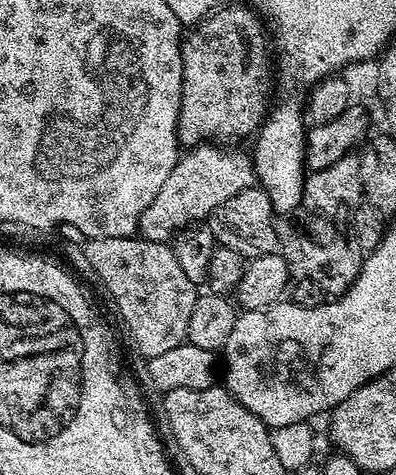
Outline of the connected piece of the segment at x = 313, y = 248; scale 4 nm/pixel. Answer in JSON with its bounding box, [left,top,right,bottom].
[295,154,363,296]

